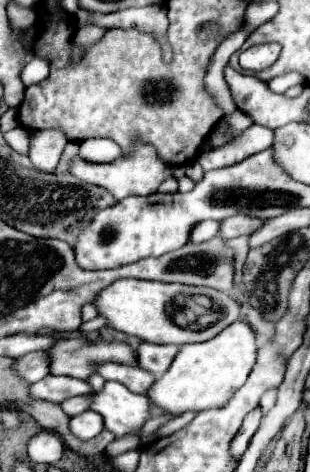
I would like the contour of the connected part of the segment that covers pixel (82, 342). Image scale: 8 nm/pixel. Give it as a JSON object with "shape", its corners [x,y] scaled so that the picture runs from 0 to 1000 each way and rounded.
{"shape":[[[277,714],[194,718],[168,739],[168,794],[226,794],[284,803],[310,794],[323,769],[387,769],[413,778],[452,778],[439,744],[394,722],[290,722]]]}

